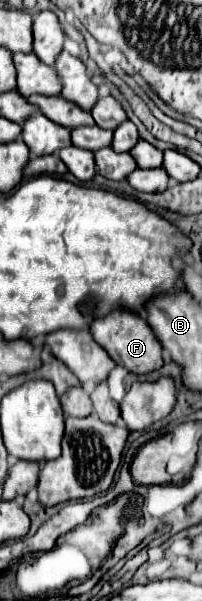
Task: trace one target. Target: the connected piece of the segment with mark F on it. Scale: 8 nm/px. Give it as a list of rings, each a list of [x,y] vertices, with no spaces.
[[[112,312],[110,316],[96,320],[94,326],[90,326],[94,340],[110,354],[110,358],[118,364],[124,366],[128,372],[134,374],[148,374],[154,370],[160,370],[164,366],[164,358],[162,358],[162,344],[158,342],[158,338],[154,336],[152,328],[148,326],[148,322],[138,316],[138,314],[130,314],[130,312]]]

